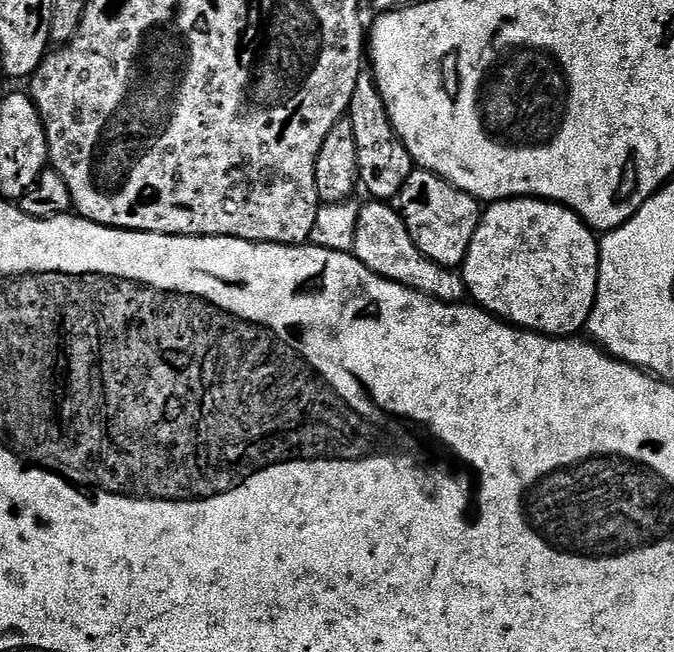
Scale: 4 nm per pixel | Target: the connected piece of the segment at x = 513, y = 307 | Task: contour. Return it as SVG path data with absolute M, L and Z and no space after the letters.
M517 198L514 200L497 200L489 203L483 209L480 217L478 230L474 230L474 238L470 242L470 250L466 254L462 265L462 275L467 295L479 307L485 308L487 312L500 317L501 320L515 324L516 327L529 332L540 332L544 336L562 336L565 338L575 337L585 331L590 310L594 306L594 298L598 290L598 262L600 261L600 246L598 236L593 229L589 228L571 208L565 208L563 204L553 204L551 200L539 198Z

